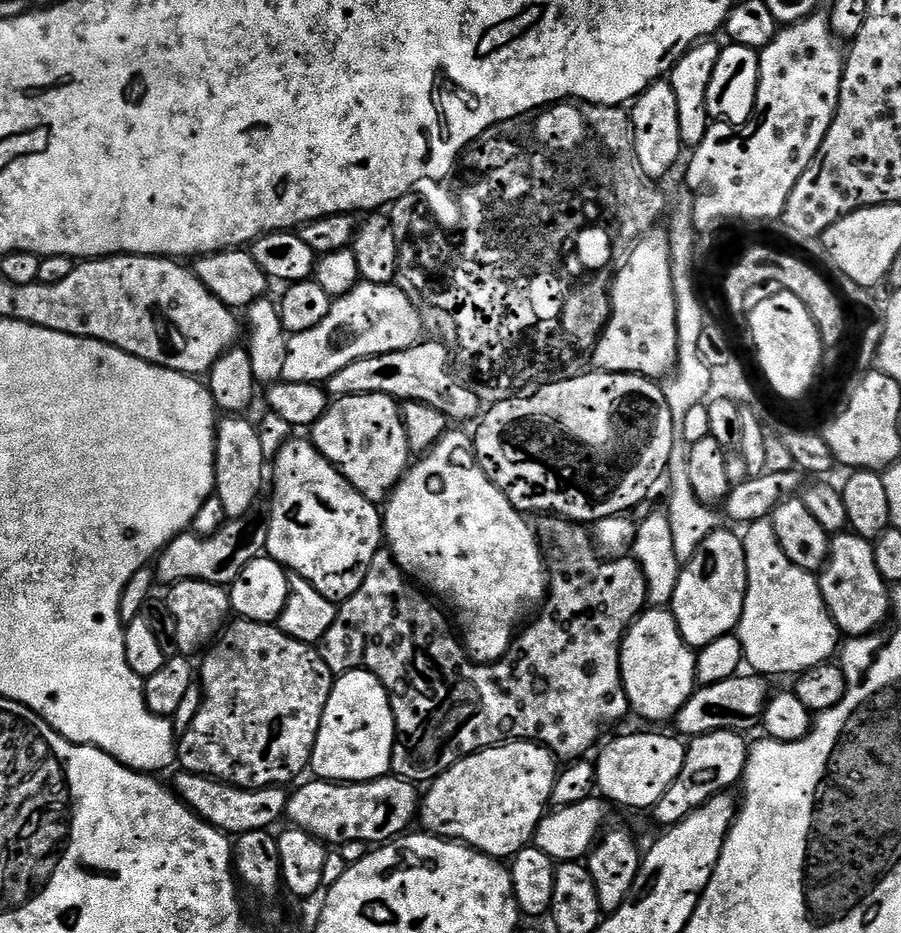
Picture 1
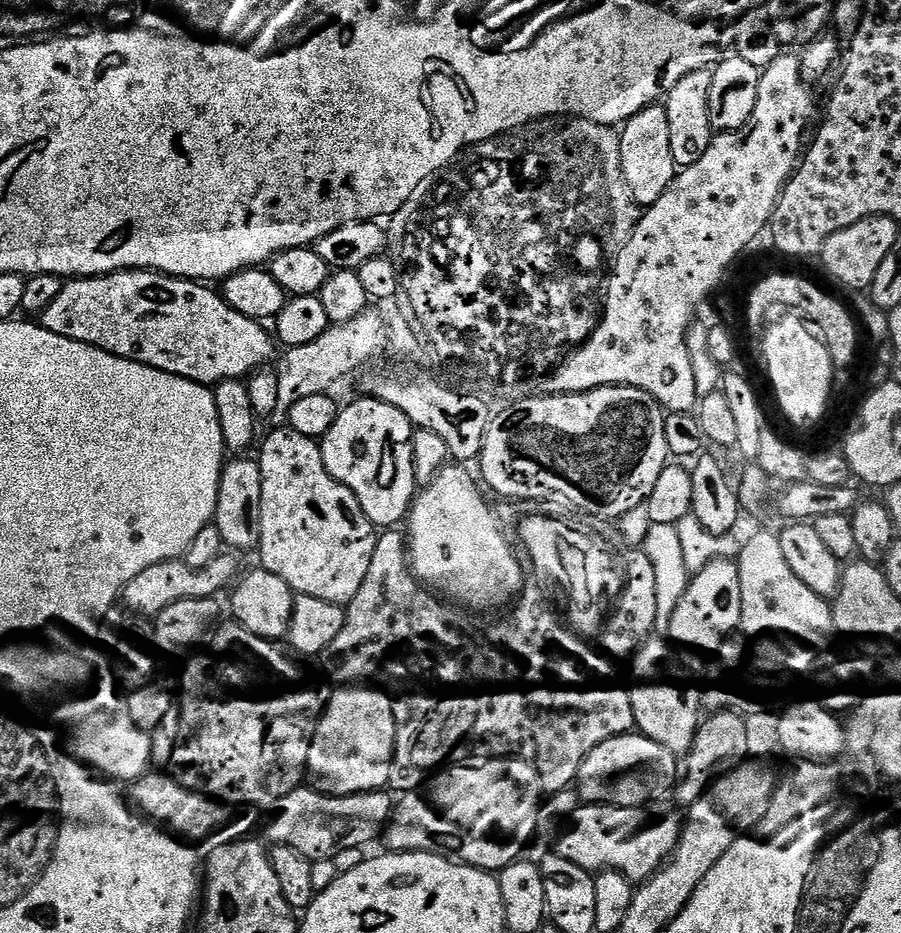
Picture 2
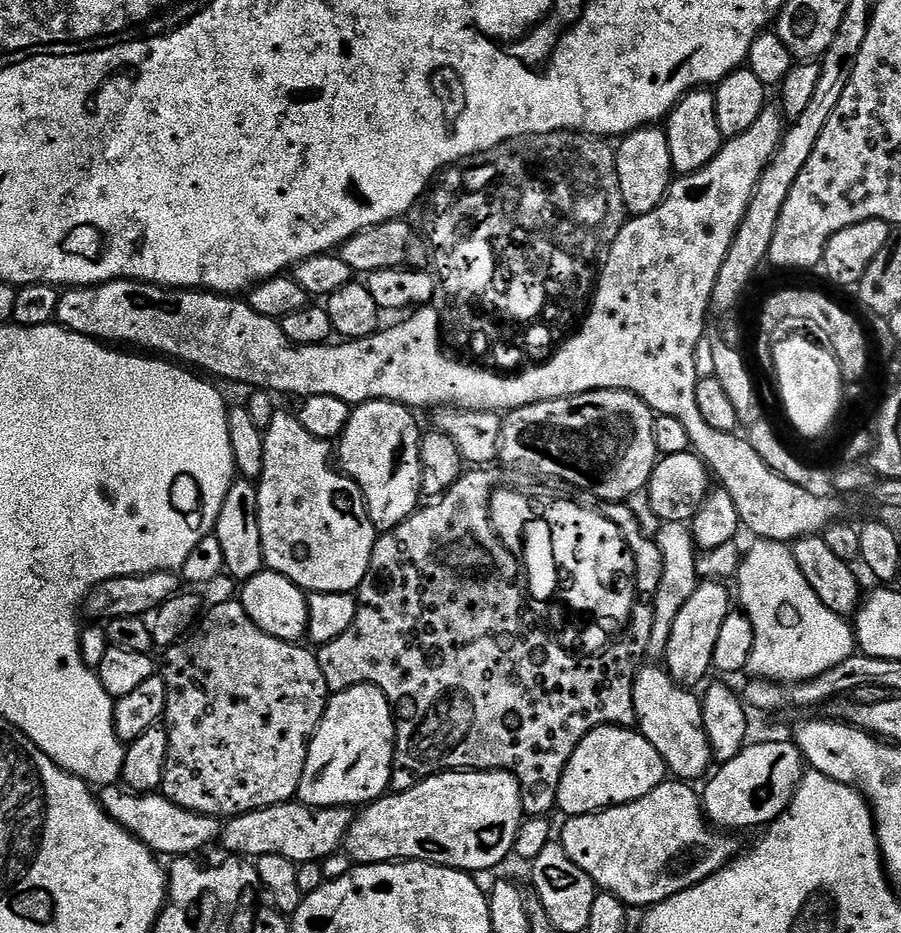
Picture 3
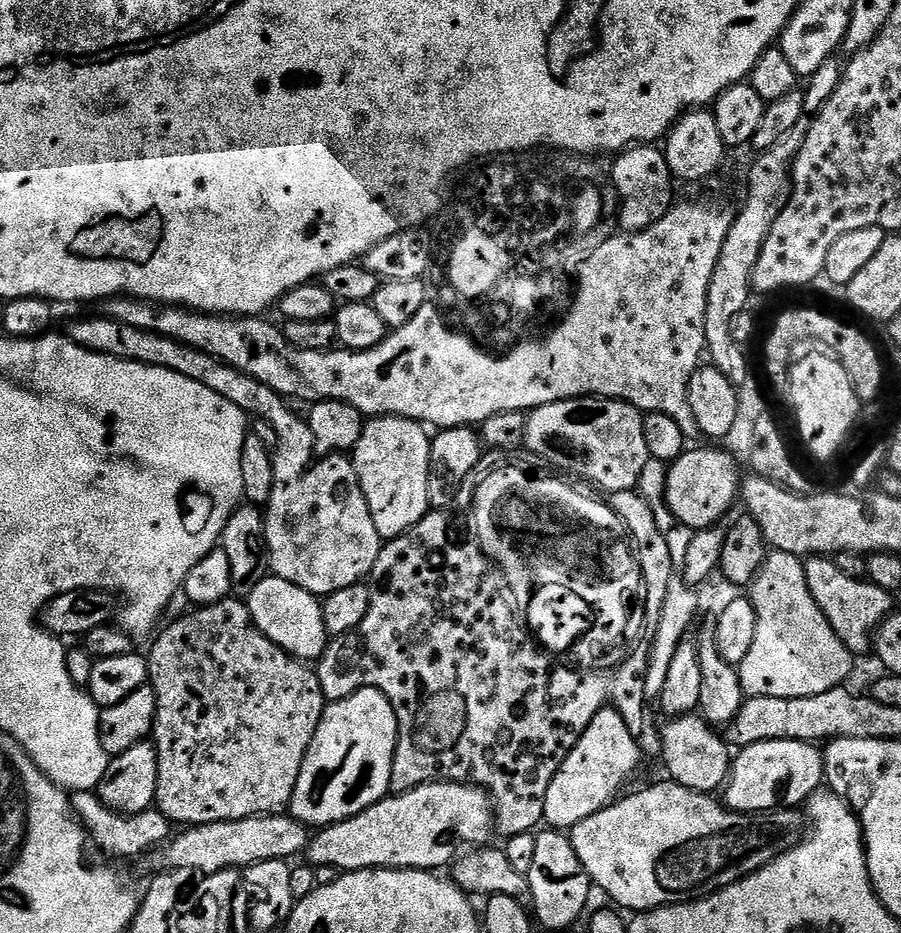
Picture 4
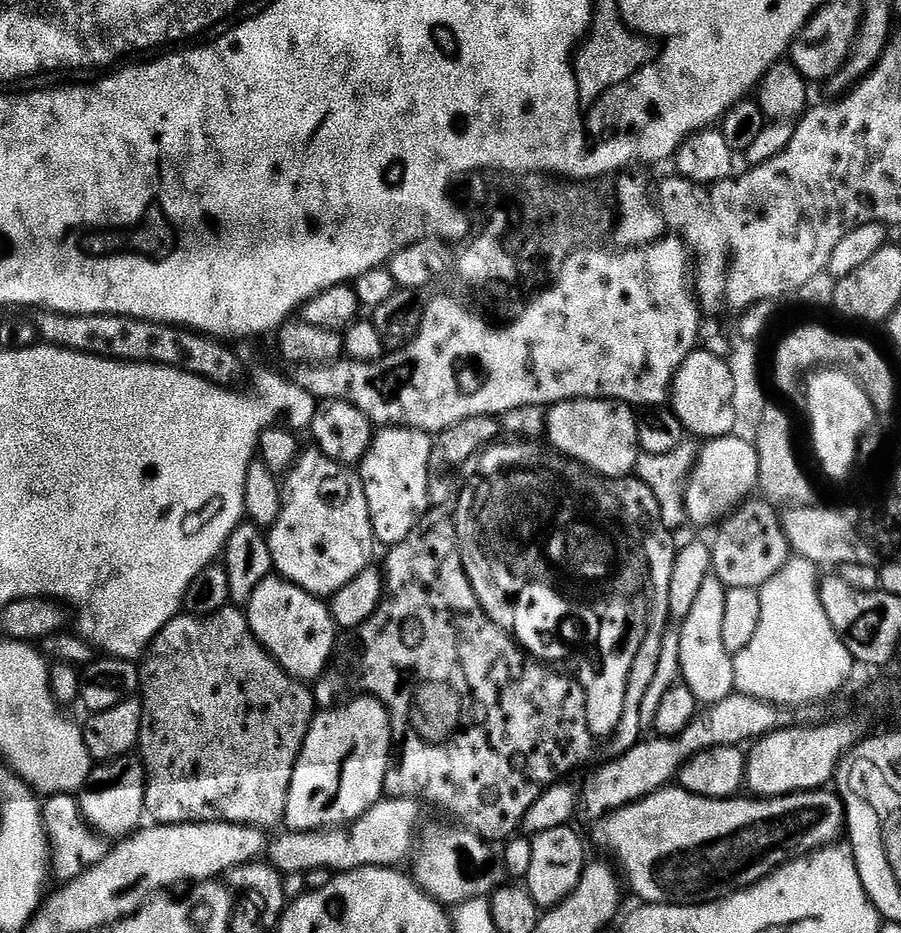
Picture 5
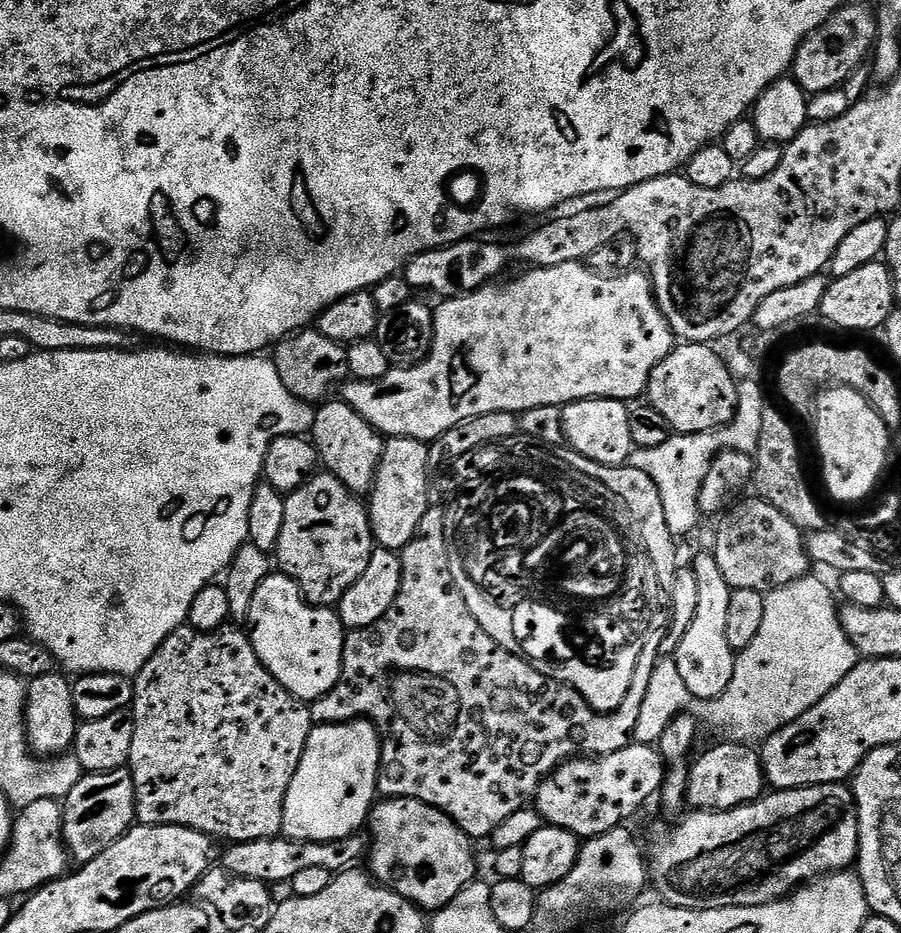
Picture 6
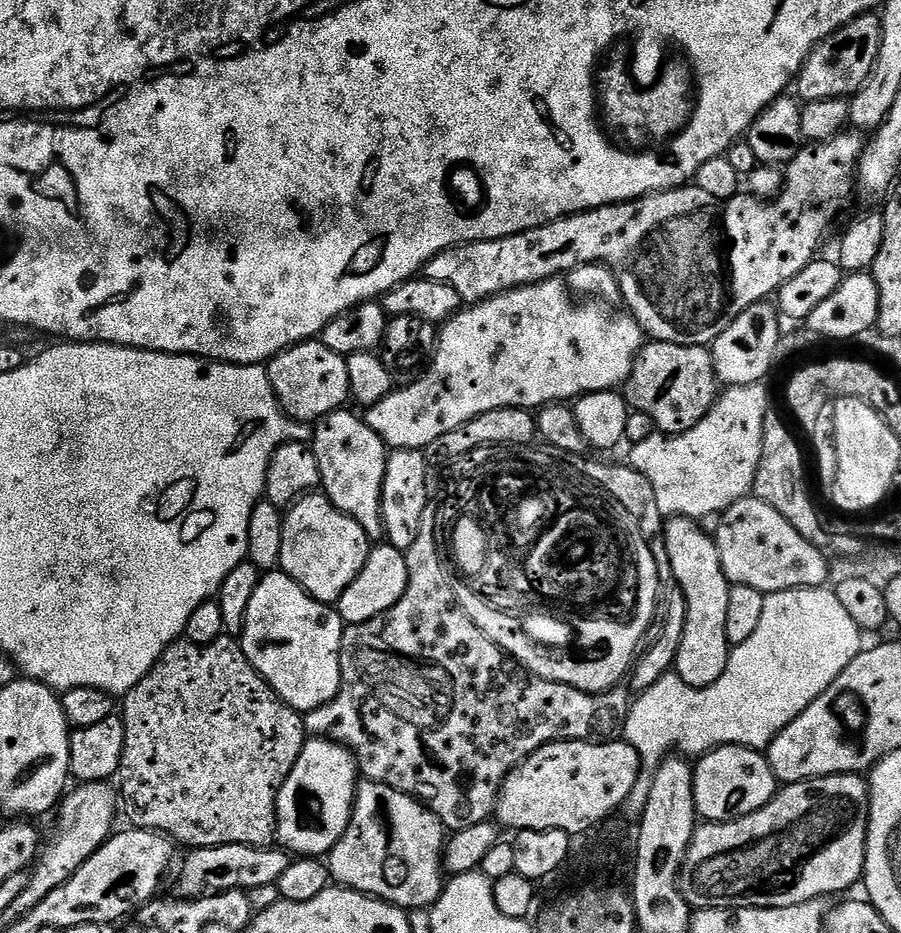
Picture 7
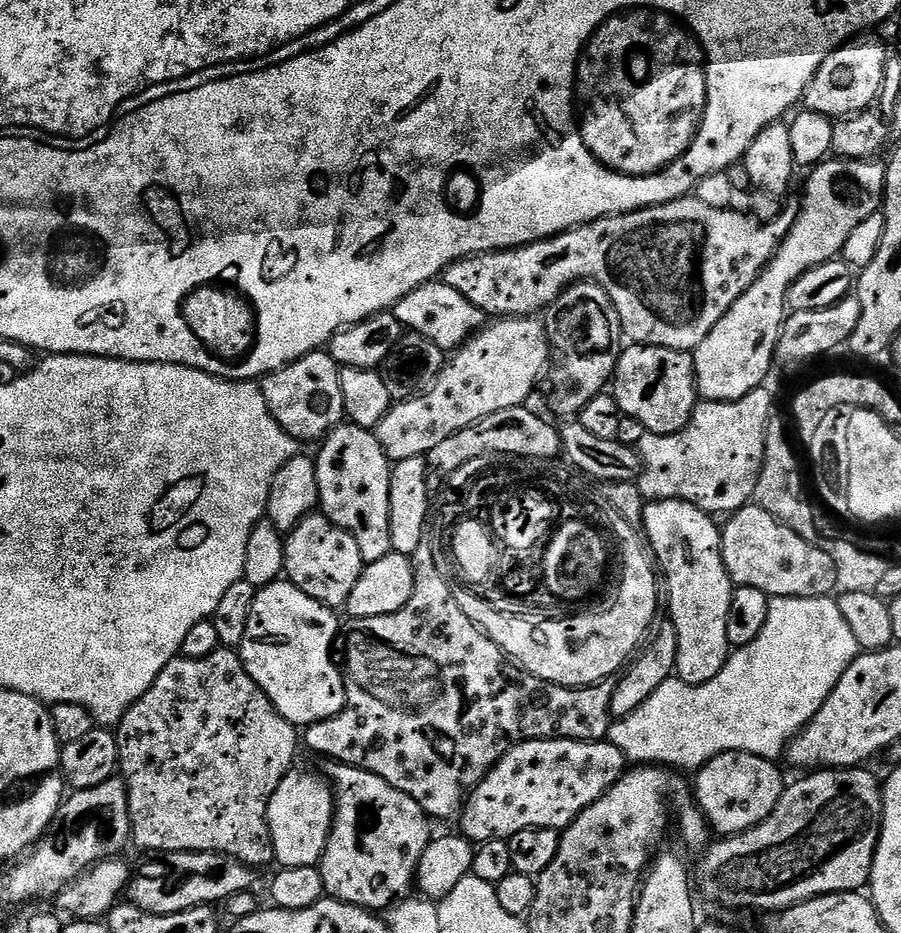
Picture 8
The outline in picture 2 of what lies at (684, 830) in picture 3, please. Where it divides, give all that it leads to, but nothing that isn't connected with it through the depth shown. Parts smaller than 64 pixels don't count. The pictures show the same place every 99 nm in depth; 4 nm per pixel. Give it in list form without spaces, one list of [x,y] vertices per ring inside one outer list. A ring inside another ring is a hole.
[[[585,803],[568,819],[566,827],[559,833],[558,854],[587,872],[599,874],[605,870],[620,872],[633,882],[649,880],[654,873],[664,867],[669,856],[676,850],[680,840],[682,816],[676,812],[651,812],[648,806],[639,808],[619,808],[617,804]]]

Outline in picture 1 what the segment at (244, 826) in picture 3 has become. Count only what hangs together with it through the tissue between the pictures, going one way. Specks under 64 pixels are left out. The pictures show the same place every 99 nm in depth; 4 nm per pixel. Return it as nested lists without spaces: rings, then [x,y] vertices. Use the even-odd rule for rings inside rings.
[[[380,776],[377,780],[367,780],[361,784],[345,784],[335,780],[322,780],[312,778],[309,784],[301,783],[295,793],[288,798],[288,811],[286,820],[291,827],[306,830],[314,838],[329,846],[339,846],[350,842],[362,842],[369,846],[379,846],[389,843],[407,833],[408,828],[418,816],[418,809],[422,799],[417,785],[411,780],[402,780],[398,776]]]

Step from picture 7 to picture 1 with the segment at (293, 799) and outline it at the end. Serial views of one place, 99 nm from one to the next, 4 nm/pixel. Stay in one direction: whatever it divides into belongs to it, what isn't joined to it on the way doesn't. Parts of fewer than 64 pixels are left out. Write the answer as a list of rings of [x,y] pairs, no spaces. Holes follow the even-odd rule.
[[[362,666],[339,673],[333,679],[318,738],[314,742],[311,771],[319,779],[345,784],[377,780],[380,776],[391,773],[392,750],[395,747],[396,719],[388,691],[382,686],[380,679]]]

